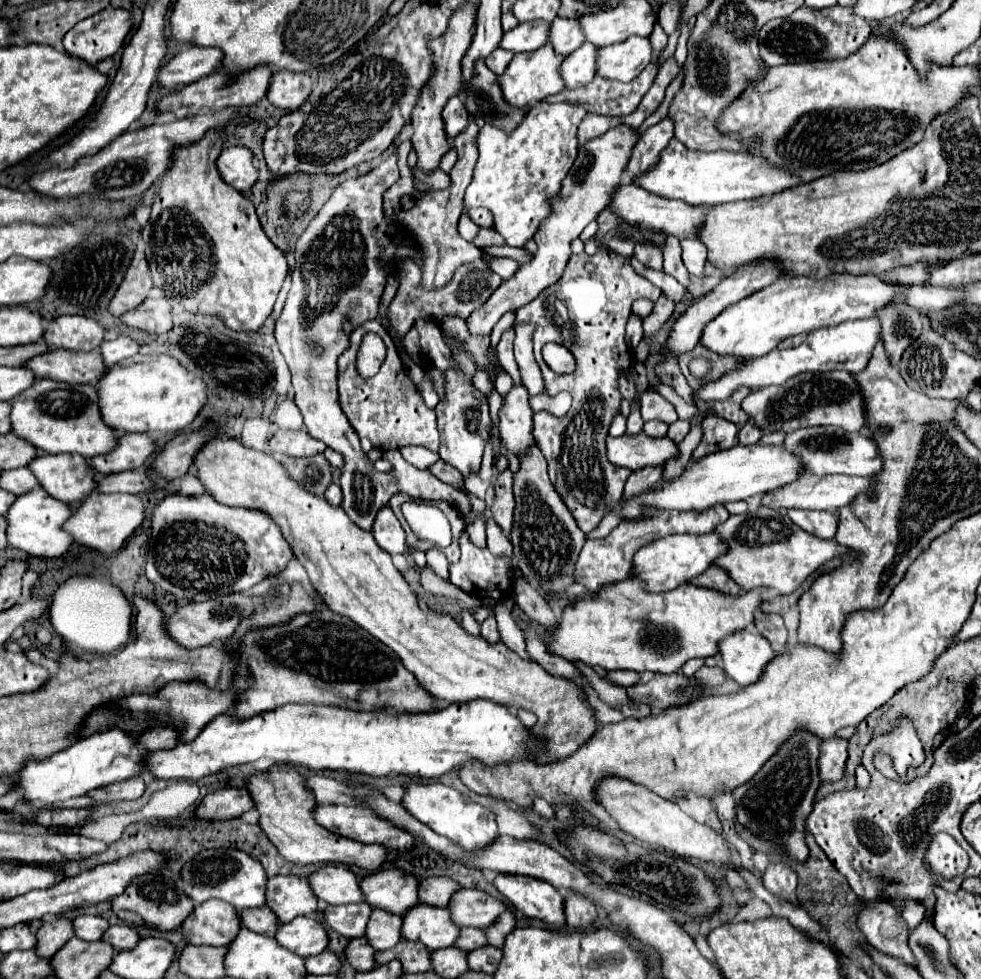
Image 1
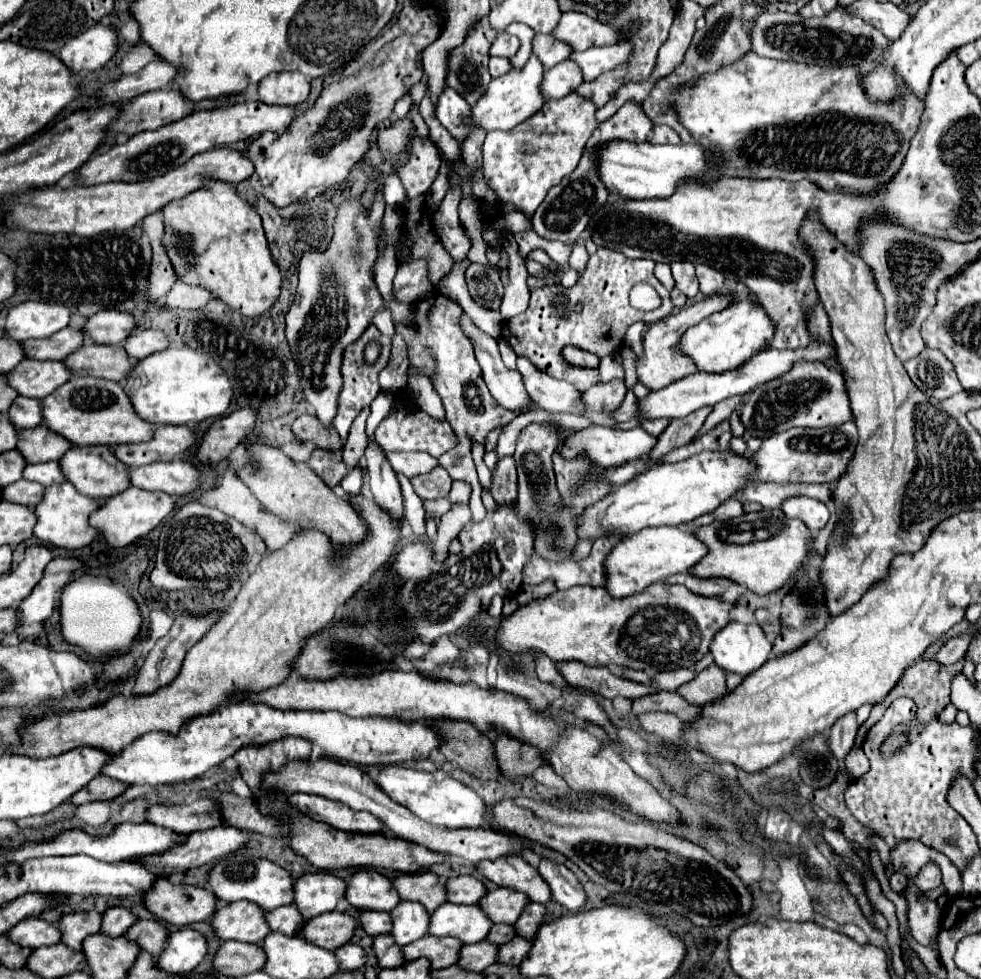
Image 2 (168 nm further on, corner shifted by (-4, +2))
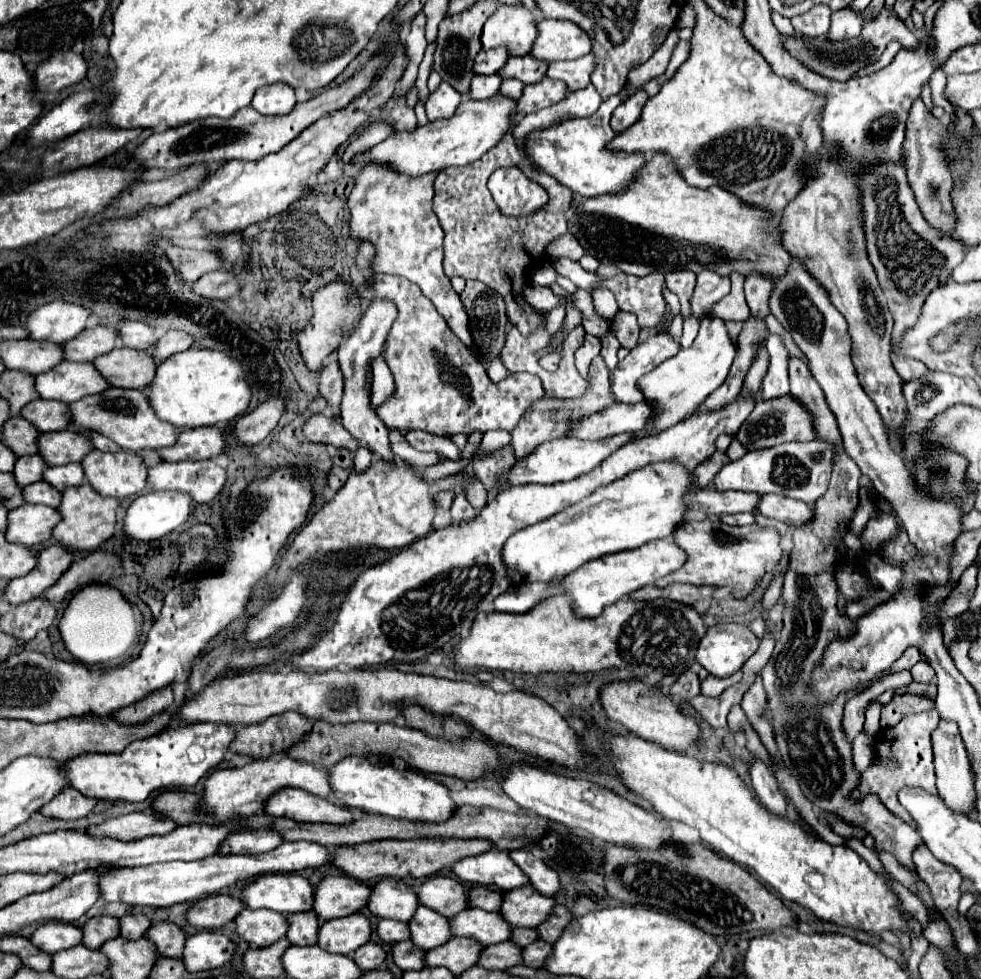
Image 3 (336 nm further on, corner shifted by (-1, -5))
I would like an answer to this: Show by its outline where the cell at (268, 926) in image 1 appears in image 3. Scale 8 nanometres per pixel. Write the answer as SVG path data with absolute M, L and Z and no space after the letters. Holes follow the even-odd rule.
M313 911L305 913L291 913L287 915L287 941L289 939L309 939L309 943L293 943L293 945L315 945L317 943L317 933L319 933L319 923L315 919Z

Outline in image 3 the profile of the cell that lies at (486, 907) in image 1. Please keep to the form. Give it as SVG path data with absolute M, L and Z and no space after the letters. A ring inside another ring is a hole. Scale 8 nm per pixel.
M519 887L503 893L499 913L511 927L537 927L547 919L555 899L539 895L533 887Z

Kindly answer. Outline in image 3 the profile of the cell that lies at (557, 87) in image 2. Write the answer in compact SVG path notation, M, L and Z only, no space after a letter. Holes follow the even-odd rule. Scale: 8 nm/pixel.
M541 79L535 85L525 85L523 95L519 97L521 113L535 113L539 109L551 107L567 97L567 83L559 83L559 79Z

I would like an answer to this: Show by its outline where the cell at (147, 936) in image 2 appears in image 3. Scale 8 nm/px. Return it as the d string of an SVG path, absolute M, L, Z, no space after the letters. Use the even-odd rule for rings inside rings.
M155 923L145 933L147 939L155 945L155 953L159 957L181 957L185 935L183 931L173 923Z

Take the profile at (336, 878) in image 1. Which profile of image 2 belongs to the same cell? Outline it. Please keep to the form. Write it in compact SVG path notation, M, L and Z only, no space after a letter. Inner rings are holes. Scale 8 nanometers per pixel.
M360 870L346 888L346 898L356 908L390 912L400 904L400 896L392 880L376 870Z

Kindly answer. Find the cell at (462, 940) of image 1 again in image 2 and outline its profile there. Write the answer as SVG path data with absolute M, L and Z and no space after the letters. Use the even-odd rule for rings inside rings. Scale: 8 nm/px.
M494 924L488 938L490 938L492 942L496 942L496 944L504 944L504 942L508 942L508 940L514 938L514 936L516 936L514 926L510 926L510 924Z

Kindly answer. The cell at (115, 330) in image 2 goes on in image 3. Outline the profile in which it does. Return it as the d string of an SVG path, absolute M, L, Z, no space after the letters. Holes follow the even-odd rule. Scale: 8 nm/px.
M123 321L117 327L117 331L119 331L119 341L125 347L144 350L150 353L155 349L157 337L153 333L153 327L149 327L147 323L141 323L141 321Z

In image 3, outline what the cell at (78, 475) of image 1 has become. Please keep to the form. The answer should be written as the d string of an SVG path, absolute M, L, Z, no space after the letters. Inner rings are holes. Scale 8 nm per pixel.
M93 449L81 461L87 483L103 497L125 499L145 491L147 465L137 453L103 453Z

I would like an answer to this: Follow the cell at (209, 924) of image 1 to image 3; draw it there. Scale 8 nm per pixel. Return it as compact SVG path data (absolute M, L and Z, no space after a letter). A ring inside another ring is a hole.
M243 909L235 917L235 933L251 947L267 947L279 941L287 931L287 921L281 913L269 909Z

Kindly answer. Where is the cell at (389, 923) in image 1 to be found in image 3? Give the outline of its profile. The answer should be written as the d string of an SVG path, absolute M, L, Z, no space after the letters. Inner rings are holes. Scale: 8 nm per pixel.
M423 905L417 907L415 915L411 917L411 921L407 925L411 931L411 941L415 941L415 947L419 947L423 951L439 947L447 939L451 939L449 919Z

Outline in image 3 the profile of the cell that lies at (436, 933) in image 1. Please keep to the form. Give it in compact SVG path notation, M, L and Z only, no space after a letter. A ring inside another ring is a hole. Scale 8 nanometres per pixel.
M463 909L451 917L451 933L455 937L471 937L483 947L509 939L511 927L499 913L487 913L481 909Z

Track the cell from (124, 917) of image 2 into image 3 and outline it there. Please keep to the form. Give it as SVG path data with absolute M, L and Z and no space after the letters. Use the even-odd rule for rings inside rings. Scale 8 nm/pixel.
M125 915L119 919L119 935L125 939L139 939L149 929L151 921L145 915Z

